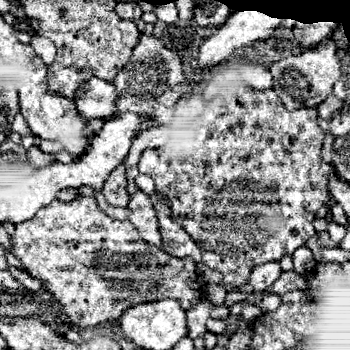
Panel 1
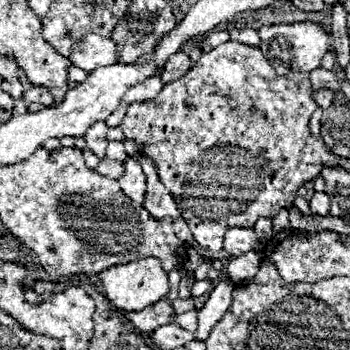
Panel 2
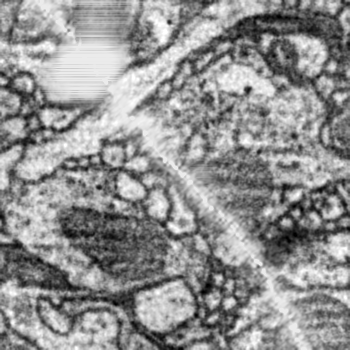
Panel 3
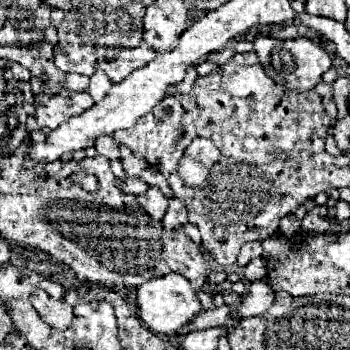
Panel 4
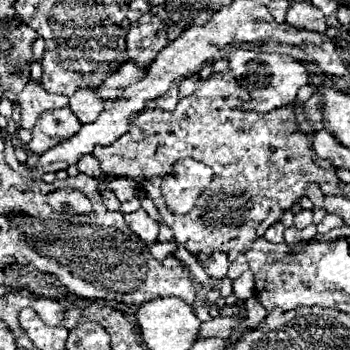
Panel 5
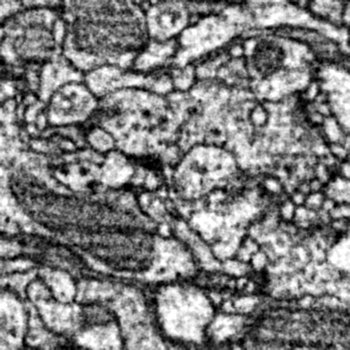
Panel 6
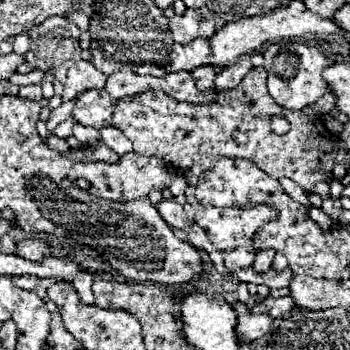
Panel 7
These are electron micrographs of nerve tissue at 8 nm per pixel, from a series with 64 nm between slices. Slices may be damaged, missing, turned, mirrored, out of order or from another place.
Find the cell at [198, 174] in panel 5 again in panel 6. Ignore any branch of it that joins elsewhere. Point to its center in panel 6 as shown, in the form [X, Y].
[205, 168]

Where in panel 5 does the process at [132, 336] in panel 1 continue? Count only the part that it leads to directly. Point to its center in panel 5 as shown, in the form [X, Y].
[169, 328]

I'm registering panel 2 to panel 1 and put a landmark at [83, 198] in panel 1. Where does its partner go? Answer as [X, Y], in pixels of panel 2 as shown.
[66, 151]

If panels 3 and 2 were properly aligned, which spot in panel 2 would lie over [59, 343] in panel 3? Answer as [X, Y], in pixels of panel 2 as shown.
[35, 319]

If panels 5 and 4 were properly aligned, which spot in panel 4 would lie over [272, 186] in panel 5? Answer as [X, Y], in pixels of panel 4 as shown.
[287, 172]

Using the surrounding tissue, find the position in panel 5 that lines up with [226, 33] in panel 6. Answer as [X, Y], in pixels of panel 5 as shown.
[208, 50]

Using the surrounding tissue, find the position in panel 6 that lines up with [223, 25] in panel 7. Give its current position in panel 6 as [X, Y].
[200, 18]

